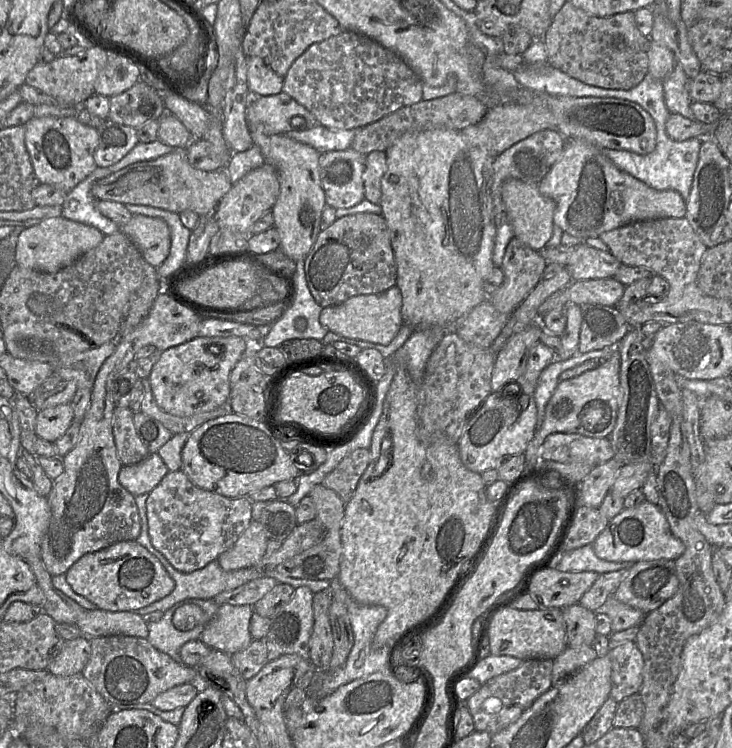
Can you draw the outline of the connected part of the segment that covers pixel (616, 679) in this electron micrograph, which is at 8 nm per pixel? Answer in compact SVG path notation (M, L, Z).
M634 641L616 645L609 652L609 657L612 664L610 696L619 703L640 690L644 660Z

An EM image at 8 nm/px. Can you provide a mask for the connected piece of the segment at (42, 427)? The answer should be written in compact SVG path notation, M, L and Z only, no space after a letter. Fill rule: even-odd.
M61 404L37 412L36 436L55 443L73 423L74 413L71 404Z

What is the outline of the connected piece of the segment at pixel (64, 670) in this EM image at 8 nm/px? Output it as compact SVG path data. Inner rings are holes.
M85 636L65 641L47 670L55 676L72 676L81 673L90 658L90 647L90 639Z

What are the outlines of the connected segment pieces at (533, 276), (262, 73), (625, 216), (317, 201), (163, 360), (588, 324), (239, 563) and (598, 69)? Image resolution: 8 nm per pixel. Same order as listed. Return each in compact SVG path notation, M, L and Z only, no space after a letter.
M515 236L508 243L501 269L504 281L486 299L501 313L511 315L539 282L546 267L546 261Z
M258 56L247 57L247 83L253 95L268 96L283 91L284 77Z
M567 139L561 158L538 183L538 190L556 203L553 216L554 225L563 230L565 237L579 239L582 242L631 222L659 218L682 218L686 215L686 202L677 191L656 190L648 186L618 169L601 148L581 139Z
M250 127L253 144L257 145L264 156L265 163L271 164L277 170L280 192L272 208L274 217L274 227L278 230L280 236L279 248L283 253L294 261L304 260L312 249L321 232L321 215L326 206L325 193L320 180L320 154L315 148L298 142L286 134L267 134L261 129Z
M238 336L196 337L160 351L147 378L157 405L178 417L189 417L222 406L230 395L230 373L246 348L247 341Z
M581 304L582 324L579 334L578 353L608 348L618 344L631 326L615 306Z
M252 520L234 545L217 561L226 572L254 567L265 556L268 540L262 524Z
M566 1L559 12L552 18L543 37L548 56L547 62L588 85L621 90L629 90L637 86L648 73L650 37L644 36L637 28L634 12L628 11L609 17L596 17Z

